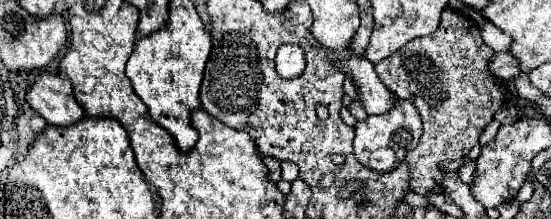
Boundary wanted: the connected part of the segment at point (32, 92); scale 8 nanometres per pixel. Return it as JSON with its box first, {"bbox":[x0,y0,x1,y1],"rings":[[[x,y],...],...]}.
{"bbox":[27,76,85,128],"rings":[[[37,76],[35,84],[27,92],[27,102],[39,116],[45,118],[47,124],[57,128],[67,128],[85,116],[73,96],[71,82],[61,76]]]}

